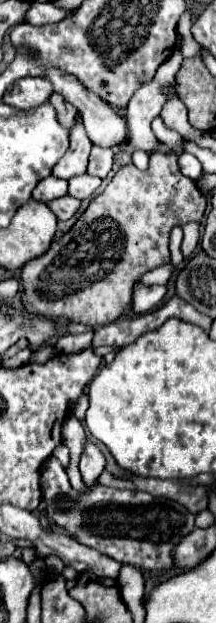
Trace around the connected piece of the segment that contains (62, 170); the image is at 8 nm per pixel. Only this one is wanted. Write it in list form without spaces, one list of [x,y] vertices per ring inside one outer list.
[[[78,123],[72,131],[70,131],[70,147],[66,151],[66,155],[54,165],[52,175],[60,177],[60,179],[70,179],[76,175],[84,175],[86,167],[88,167],[88,155],[92,149],[92,141],[88,139],[84,125]]]

